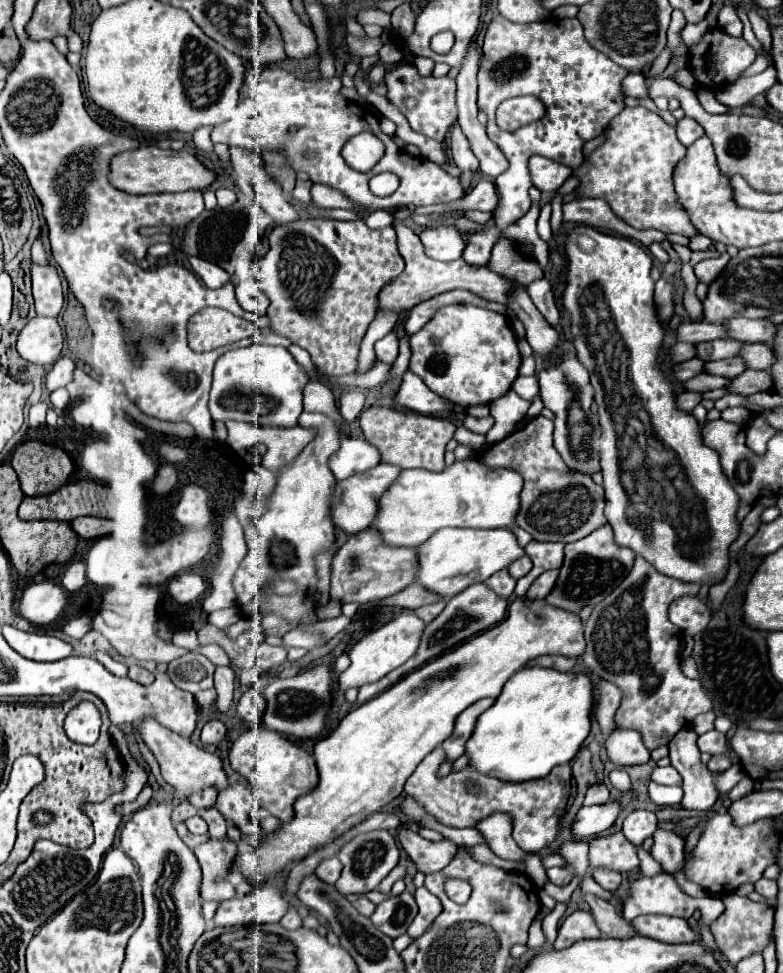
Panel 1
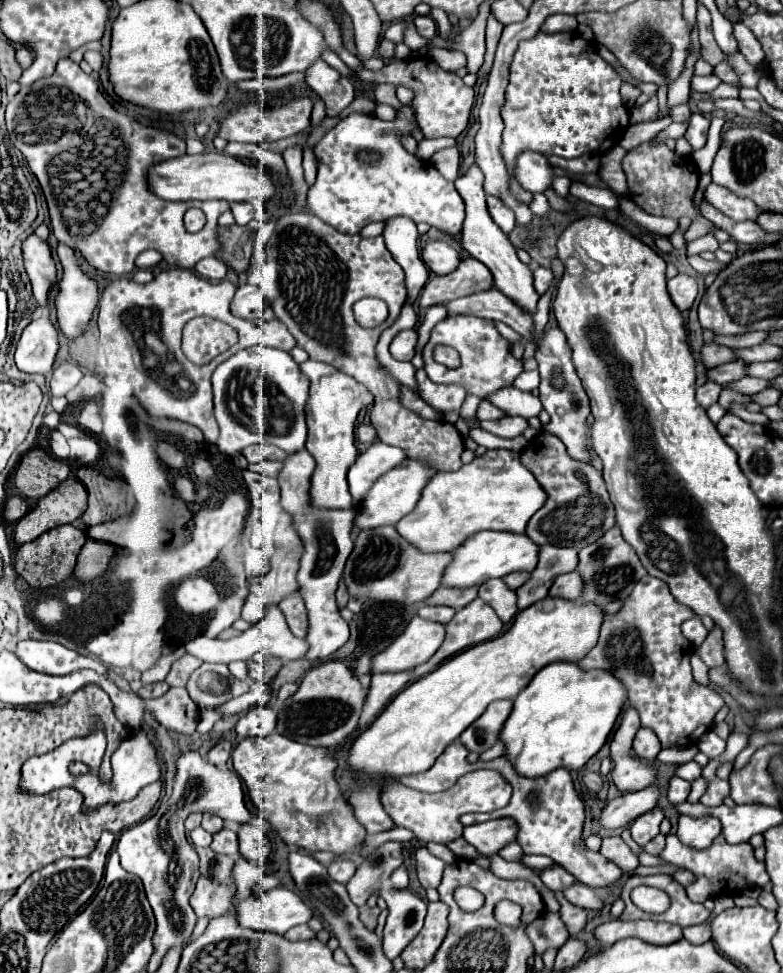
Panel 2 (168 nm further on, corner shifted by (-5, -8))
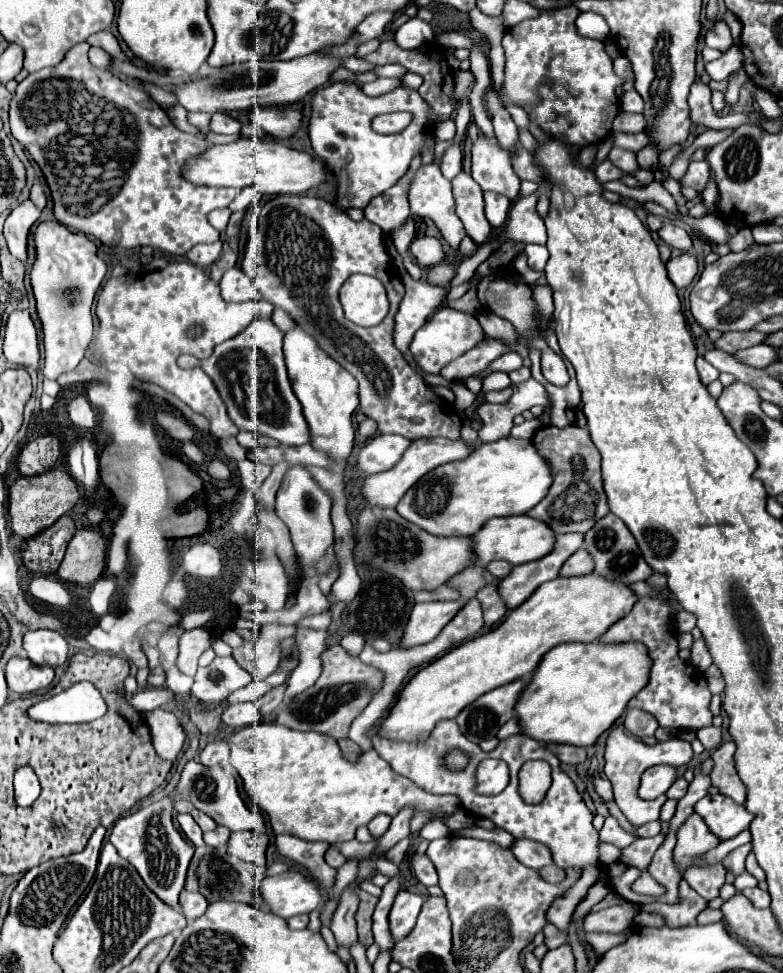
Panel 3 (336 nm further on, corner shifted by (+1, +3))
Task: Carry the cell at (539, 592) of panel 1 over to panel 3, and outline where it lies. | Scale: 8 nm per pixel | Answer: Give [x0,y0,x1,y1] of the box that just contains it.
[560,548,592,578]

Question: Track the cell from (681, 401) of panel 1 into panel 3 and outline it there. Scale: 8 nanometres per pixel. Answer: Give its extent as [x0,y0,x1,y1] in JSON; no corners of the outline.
[696,358,718,386]

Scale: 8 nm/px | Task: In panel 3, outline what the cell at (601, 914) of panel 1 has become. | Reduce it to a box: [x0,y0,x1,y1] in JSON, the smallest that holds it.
[540,866,566,884]

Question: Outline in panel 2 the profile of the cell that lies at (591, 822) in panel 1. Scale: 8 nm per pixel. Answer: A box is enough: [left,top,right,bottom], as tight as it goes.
[602,785,660,829]

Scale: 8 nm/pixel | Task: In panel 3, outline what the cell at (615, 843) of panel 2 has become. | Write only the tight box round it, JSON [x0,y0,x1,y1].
[600,816,634,848]

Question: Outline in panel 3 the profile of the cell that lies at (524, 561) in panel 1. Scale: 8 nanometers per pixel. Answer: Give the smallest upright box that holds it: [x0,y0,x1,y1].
[486,560,512,580]

